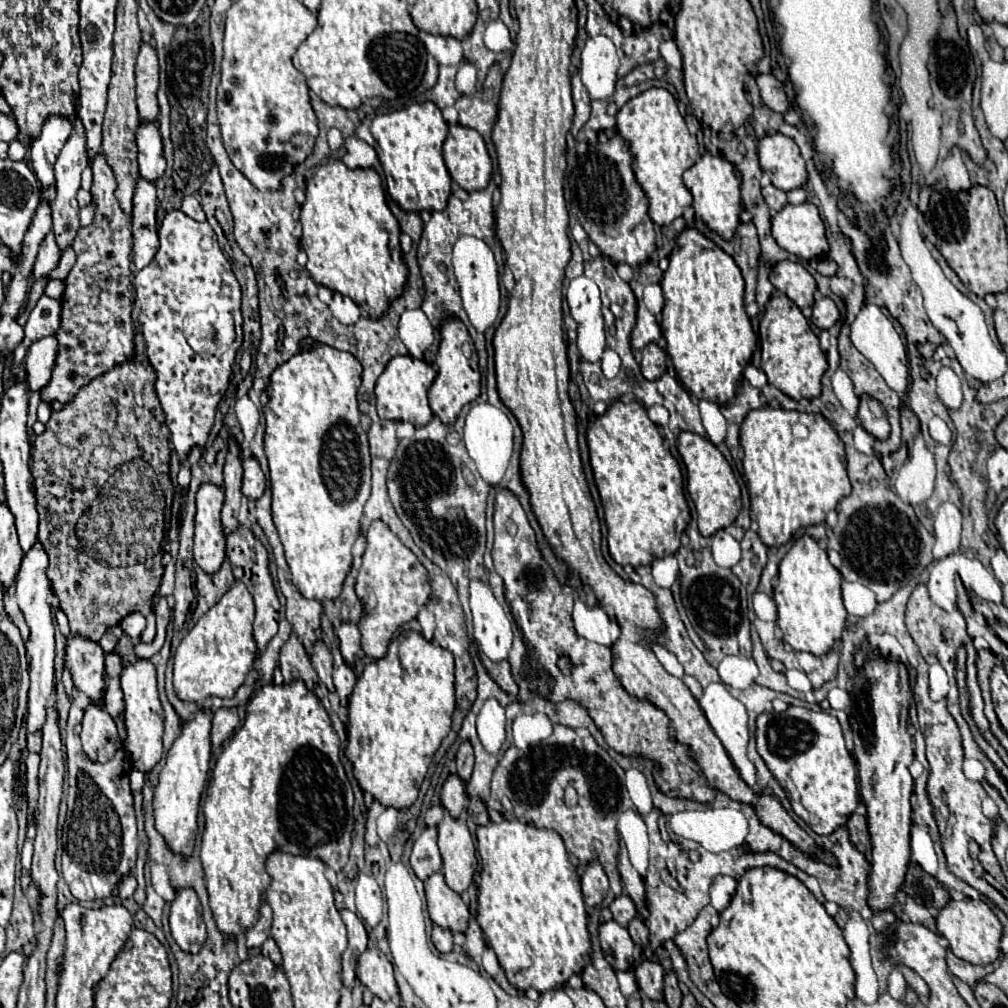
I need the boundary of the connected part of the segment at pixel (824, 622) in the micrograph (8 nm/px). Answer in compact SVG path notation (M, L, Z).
M802 535L792 545L792 549L784 555L778 567L778 585L774 587L774 601L778 605L776 623L784 633L784 641L790 643L794 651L810 651L814 655L824 655L832 649L834 641L842 635L844 621L846 621L846 609L844 609L842 595L840 595L840 583L842 583L840 571L828 561L826 551L810 535Z

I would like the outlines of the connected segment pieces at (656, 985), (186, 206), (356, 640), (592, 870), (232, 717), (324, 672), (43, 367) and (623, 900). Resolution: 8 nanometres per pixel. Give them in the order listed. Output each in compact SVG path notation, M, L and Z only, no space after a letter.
M644 959L640 965L636 965L634 973L636 973L636 983L646 997L650 997L650 999L662 999L664 997L662 995L664 969L658 961Z
M188 195L188 197L182 201L182 211L184 211L186 215L190 215L194 221L206 221L206 215L204 215L200 203L198 203L192 195Z
M342 623L336 631L338 641L340 641L340 651L342 657L348 665L354 665L354 661L358 659L360 653L360 631L354 623Z
M598 859L590 861L586 867L586 873L582 875L582 893L588 907L598 905L608 893L608 877Z
M230 707L230 709L218 709L214 713L214 719L212 719L212 733L210 733L210 739L212 739L212 747L220 747L228 737L232 737L234 729L238 727L238 711L236 707Z
M324 641L314 643L314 653L312 653L312 667L316 669L318 677L326 683L326 687L330 691L334 691L334 683L332 683L332 655L330 649Z
M54 335L36 341L24 359L24 371L30 391L40 391L50 381L54 369L54 355L58 355L58 341Z
M622 893L622 895L618 895L612 903L610 903L610 911L612 911L612 917L620 923L620 925L628 925L630 923L630 919L634 919L634 915L636 915L636 905L634 905L634 901L626 895L626 893Z

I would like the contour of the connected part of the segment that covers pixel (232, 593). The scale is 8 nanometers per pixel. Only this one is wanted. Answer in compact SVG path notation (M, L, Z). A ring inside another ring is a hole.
M244 583L236 585L192 627L174 657L174 685L182 701L200 703L212 695L230 699L254 667L258 645L252 635L254 599Z

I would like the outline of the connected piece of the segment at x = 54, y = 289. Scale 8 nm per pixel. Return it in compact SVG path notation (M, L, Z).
M50 279L50 281L48 281L48 285L46 285L46 289L44 289L44 293L46 293L48 297L60 299L60 297L64 295L64 289L66 289L64 281L60 281L60 279Z

